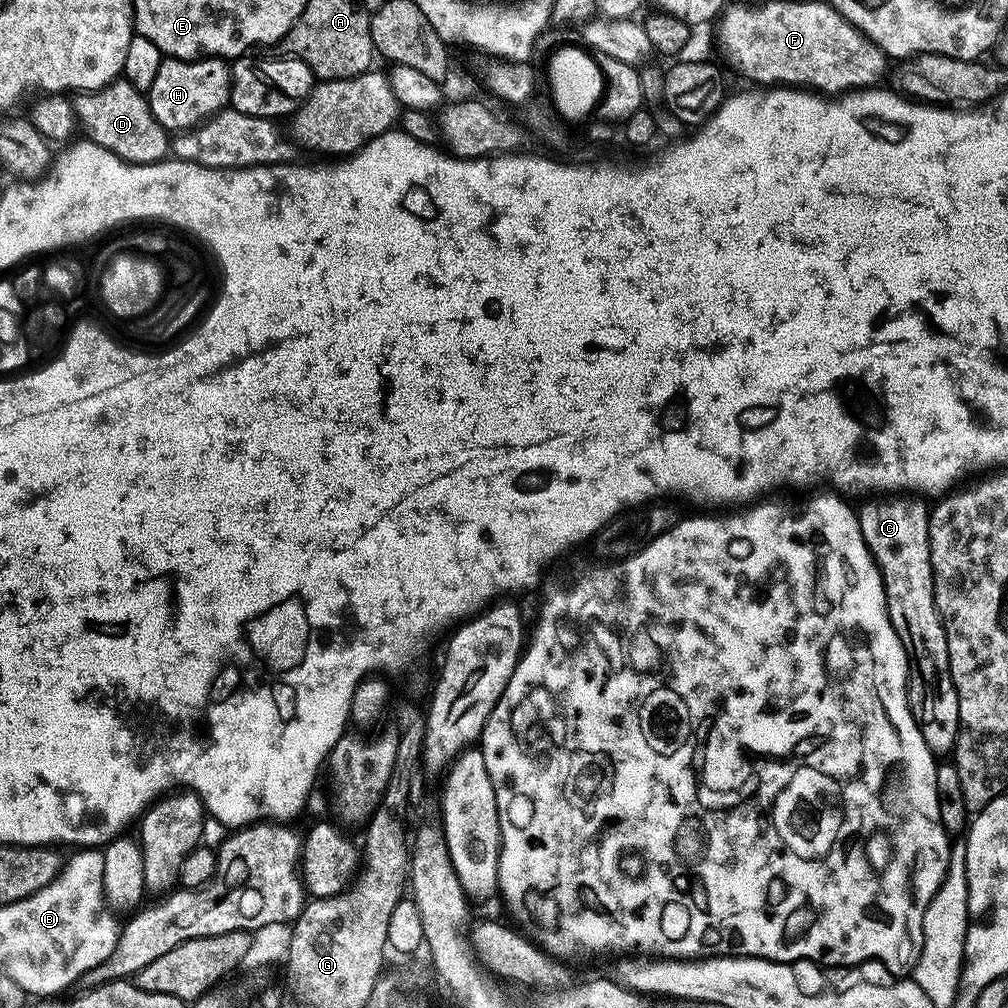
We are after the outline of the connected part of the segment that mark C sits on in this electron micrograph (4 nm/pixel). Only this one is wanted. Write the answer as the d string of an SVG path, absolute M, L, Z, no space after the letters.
M916 494L885 496L888 496L885 500L868 500L864 505L859 505L862 538L876 559L884 583L888 617L908 655L908 704L916 718L918 730L933 754L951 753L960 729L958 694L950 678L946 630L934 602L928 537L930 508Z

